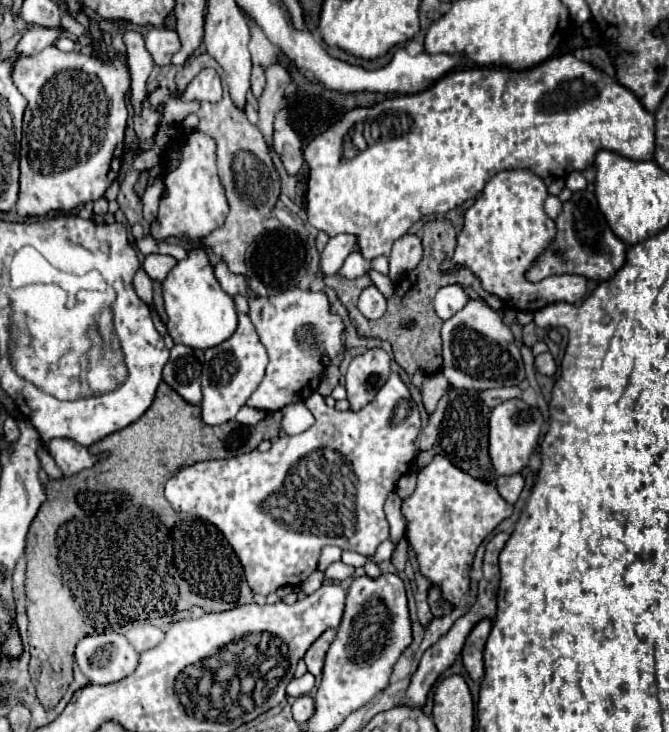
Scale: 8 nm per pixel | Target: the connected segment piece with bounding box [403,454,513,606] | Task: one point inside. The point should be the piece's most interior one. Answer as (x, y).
(450, 513)

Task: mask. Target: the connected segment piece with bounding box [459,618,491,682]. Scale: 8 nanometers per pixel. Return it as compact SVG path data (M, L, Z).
M483 618L481 622L477 622L473 626L473 630L469 632L467 642L459 654L465 670L469 672L469 676L475 682L479 682L483 678L483 646L485 646L485 640L489 636L489 630L491 630L489 618Z

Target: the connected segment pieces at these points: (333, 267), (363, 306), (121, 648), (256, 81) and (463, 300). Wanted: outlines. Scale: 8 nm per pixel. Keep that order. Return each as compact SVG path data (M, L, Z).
M337 234L329 238L321 260L319 260L319 270L323 274L337 274L345 262L345 258L357 248L357 236L353 234Z
M369 286L361 292L361 298L359 298L359 310L363 312L365 318L369 320L377 320L385 314L387 310L387 300L383 298L383 294L375 288L375 286Z
M105 632L85 636L77 644L75 662L91 684L111 684L135 670L139 654L123 634Z
M253 64L253 74L251 74L251 90L253 90L253 96L259 98L261 92L265 88L265 68L259 66L259 64Z
M453 284L453 286L443 286L443 288L439 288L437 294L435 294L435 302L433 302L437 316L443 318L443 320L451 318L455 312L459 312L459 310L467 304L467 298L469 298L469 294L465 294L465 292L463 292L459 286L455 286L455 284Z

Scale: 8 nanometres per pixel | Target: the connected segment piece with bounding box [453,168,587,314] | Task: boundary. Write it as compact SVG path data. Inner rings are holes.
M503 170L499 174L495 174L483 194L475 200L475 204L465 212L465 220L463 220L463 230L457 234L457 246L455 246L455 254L453 254L453 262L463 264L467 268L471 268L483 288L495 296L499 296L503 300L505 306L513 308L515 312L537 312L553 302L569 302L575 304L579 300L583 300L585 292L587 292L587 278L585 276L577 276L577 274L553 274L549 278L543 278L541 282L529 282L525 278L525 274L533 268L535 260L553 244L557 228L555 222L545 214L543 210L543 202L549 196L545 182L533 174L531 170Z

